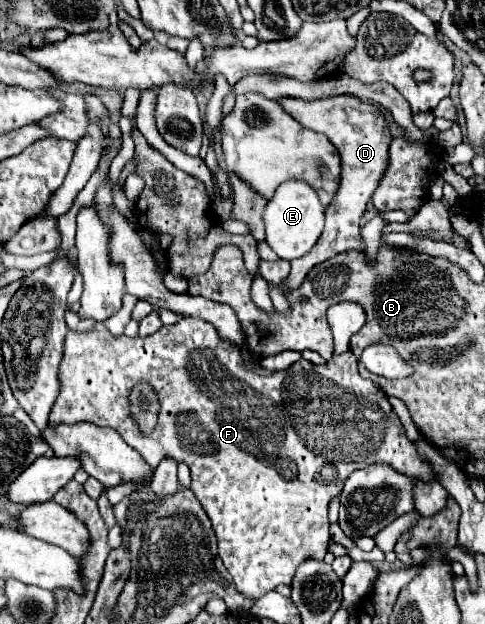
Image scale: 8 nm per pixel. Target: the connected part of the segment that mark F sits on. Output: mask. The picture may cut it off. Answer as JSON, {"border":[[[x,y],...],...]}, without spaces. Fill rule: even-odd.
{"border":[[[179,321],[179,323],[175,323],[175,325],[163,325],[163,327],[161,327],[161,329],[159,329],[159,331],[155,331],[155,333],[153,333],[153,335],[147,335],[147,337],[137,337],[137,339],[131,339],[131,341],[129,341],[129,343],[125,343],[125,335],[121,335],[121,337],[115,337],[115,335],[111,335],[111,333],[109,333],[109,329],[107,329],[107,327],[105,327],[105,325],[103,325],[103,323],[97,323],[97,325],[95,325],[95,327],[93,327],[93,329],[91,329],[91,331],[87,331],[87,333],[81,333],[81,331],[69,331],[69,333],[67,333],[67,339],[65,339],[65,353],[63,353],[63,361],[61,361],[61,367],[59,367],[59,381],[61,381],[61,393],[59,393],[59,397],[57,397],[57,401],[55,401],[55,405],[53,405],[53,409],[51,409],[51,415],[49,415],[49,423],[51,423],[51,425],[59,425],[59,423],[67,423],[67,425],[71,425],[71,423],[79,423],[79,421],[89,421],[89,423],[95,423],[95,425],[101,425],[101,427],[111,427],[111,429],[115,429],[115,431],[117,431],[117,433],[119,433],[119,435],[120,435],[120,436],[121,436],[121,437],[123,437],[123,439],[125,439],[125,441],[127,441],[127,443],[129,443],[129,445],[131,445],[131,447],[133,447],[133,449],[137,449],[137,451],[139,451],[139,453],[141,453],[141,457],[143,457],[143,459],[145,459],[145,461],[147,461],[147,463],[151,463],[151,467],[153,467],[153,469],[157,469],[157,465],[159,465],[159,463],[161,463],[161,461],[163,461],[163,459],[167,459],[167,457],[171,457],[171,459],[175,459],[175,461],[177,461],[177,463],[187,463],[187,465],[189,465],[189,469],[191,469],[191,479],[193,479],[193,483],[191,483],[191,491],[193,491],[193,493],[195,493],[195,495],[197,495],[197,497],[199,497],[199,501],[201,501],[201,505],[203,505],[203,509],[205,509],[205,511],[207,511],[207,515],[209,515],[209,519],[211,519],[211,523],[213,523],[213,527],[215,527],[215,535],[217,535],[217,541],[219,541],[219,557],[221,557],[221,559],[223,559],[223,565],[225,565],[225,567],[227,567],[227,571],[229,571],[229,573],[231,573],[231,577],[233,577],[233,581],[235,581],[235,585],[237,585],[237,589],[239,589],[239,591],[241,591],[241,593],[243,593],[243,595],[247,595],[247,597],[251,597],[251,599],[259,599],[259,597],[263,597],[263,595],[265,595],[265,593],[269,593],[269,591],[273,591],[273,589],[275,589],[275,587],[277,587],[277,585],[279,585],[279,583],[285,583],[285,585],[291,585],[291,579],[293,579],[293,573],[295,573],[295,569],[297,569],[297,567],[299,567],[299,565],[301,565],[301,563],[303,563],[303,561],[305,561],[305,559],[309,559],[309,557],[311,557],[311,559],[323,559],[323,557],[325,557],[325,553],[327,553],[327,543],[329,543],[329,521],[327,521],[327,505],[329,505],[329,499],[331,499],[331,497],[335,497],[335,495],[339,495],[339,493],[341,493],[341,489],[343,489],[343,483],[345,483],[345,481],[347,481],[347,477],[349,477],[349,475],[351,475],[351,473],[353,473],[353,471],[357,471],[357,469],[363,469],[363,467],[369,467],[369,465],[377,465],[377,463],[385,463],[385,465],[389,465],[389,467],[391,467],[391,469],[395,469],[395,471],[399,471],[399,473],[401,473],[401,475],[407,475],[407,476],[410,476],[410,477],[413,477],[413,478],[420,478],[420,479],[422,479],[422,480],[424,480],[424,481],[433,481],[433,480],[436,480],[436,481],[437,481],[437,477],[436,477],[436,475],[435,475],[435,474],[434,474],[434,473],[433,473],[433,471],[431,471],[431,467],[429,467],[429,465],[427,465],[427,463],[425,463],[425,461],[423,461],[423,459],[421,459],[421,457],[419,457],[419,455],[417,455],[417,451],[415,451],[415,445],[413,445],[413,443],[411,443],[411,441],[409,441],[409,439],[407,439],[407,437],[393,437],[393,435],[401,435],[401,433],[393,433],[393,425],[395,425],[395,423],[397,423],[397,419],[393,419],[393,417],[395,417],[395,415],[389,415],[389,401],[387,401],[387,395],[385,395],[385,391],[383,391],[383,389],[381,389],[381,387],[379,387],[379,385],[377,385],[377,383],[373,383],[373,381],[369,381],[369,379],[363,379],[363,377],[361,377],[361,375],[359,375],[359,371],[357,371],[357,359],[355,359],[355,355],[351,355],[351,351],[347,351],[347,353],[341,353],[341,355],[333,355],[333,359],[331,359],[331,361],[327,361],[327,363],[325,363],[325,365],[313,365],[313,363],[309,363],[309,361],[305,361],[305,359],[299,359],[299,361],[297,361],[297,363],[293,363],[293,365],[291,365],[291,367],[287,367],[287,369],[283,369],[283,371],[267,371],[267,369],[263,369],[263,367],[261,367],[261,365],[251,365],[251,363],[245,363],[245,361],[241,361],[241,359],[243,359],[243,355],[241,355],[241,349],[239,349],[239,347],[235,347],[235,345],[233,345],[233,343],[231,343],[231,341],[227,341],[227,339],[223,339],[223,337],[219,337],[219,333],[217,333],[217,329],[215,329],[215,327],[213,327],[213,325],[211,325],[211,323],[203,323],[203,321]],[[138,383],[139,383],[139,385],[141,385],[141,383],[147,383],[147,385],[151,385],[151,387],[153,387],[153,391],[155,391],[155,395],[157,395],[157,397],[159,397],[159,401],[161,401],[161,411],[159,411],[159,417],[157,417],[157,425],[155,425],[155,431],[153,431],[153,433],[151,433],[151,435],[141,435],[141,431],[139,431],[139,427],[137,427],[137,423],[135,423],[135,419],[133,419],[133,417],[131,417],[131,411],[129,411],[129,393],[131,393],[131,390],[132,390],[132,388],[133,388],[133,386],[135,386],[135,384],[136,384],[136,385],[137,385],[137,384],[138,384]],[[283,461],[285,461],[285,465],[287,465],[287,463],[289,463],[289,461],[291,461],[291,463],[289,463],[289,465],[293,465],[293,467],[295,467],[295,471],[293,471],[293,469],[291,469],[291,471],[289,471],[289,469],[285,469],[285,467],[283,467]]]}

